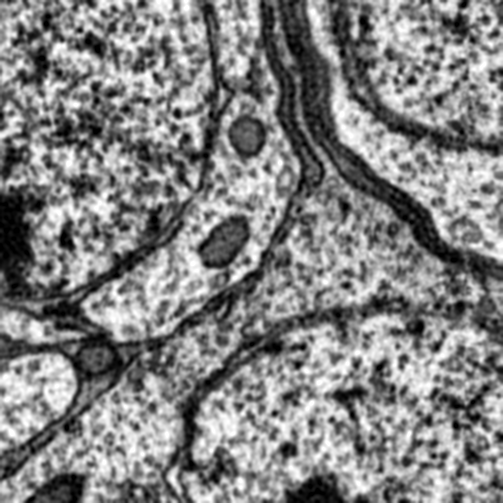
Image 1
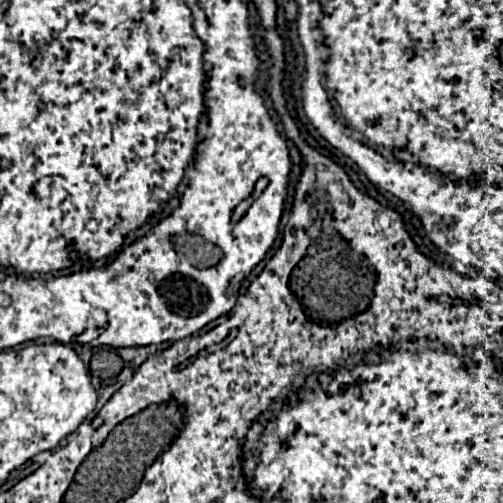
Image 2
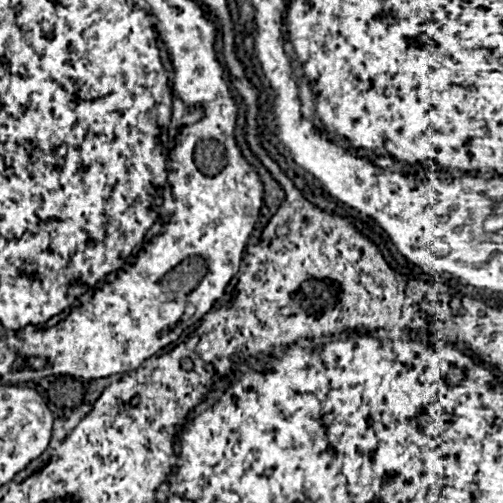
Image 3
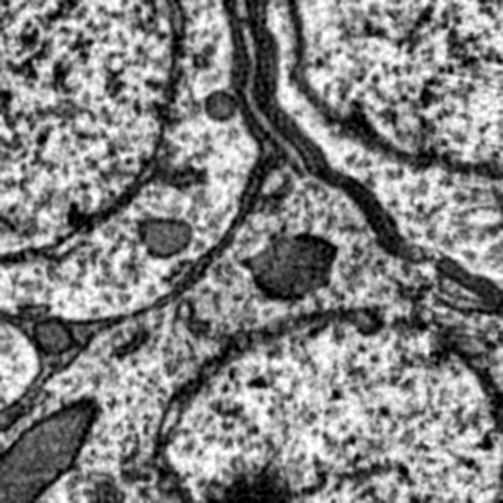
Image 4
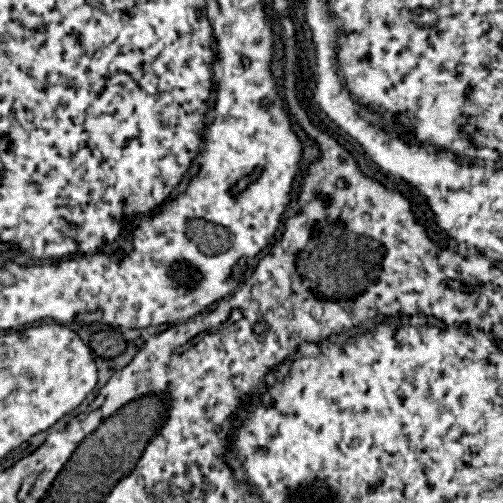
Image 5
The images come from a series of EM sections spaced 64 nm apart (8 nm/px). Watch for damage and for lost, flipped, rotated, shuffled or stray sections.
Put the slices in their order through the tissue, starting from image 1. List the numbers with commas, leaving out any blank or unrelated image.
1, 3, 4, 5, 2

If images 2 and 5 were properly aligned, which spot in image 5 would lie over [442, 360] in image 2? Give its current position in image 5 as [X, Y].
[442, 346]

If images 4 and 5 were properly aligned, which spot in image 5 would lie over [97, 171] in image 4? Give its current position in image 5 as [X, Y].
[148, 174]

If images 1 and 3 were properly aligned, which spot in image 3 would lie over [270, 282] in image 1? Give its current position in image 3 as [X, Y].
[241, 306]

